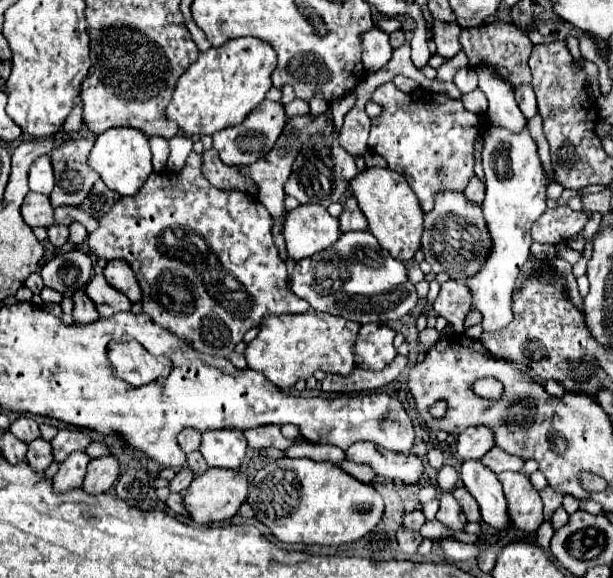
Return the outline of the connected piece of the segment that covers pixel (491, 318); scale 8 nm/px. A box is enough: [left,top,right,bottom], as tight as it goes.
[466,127,546,331]

